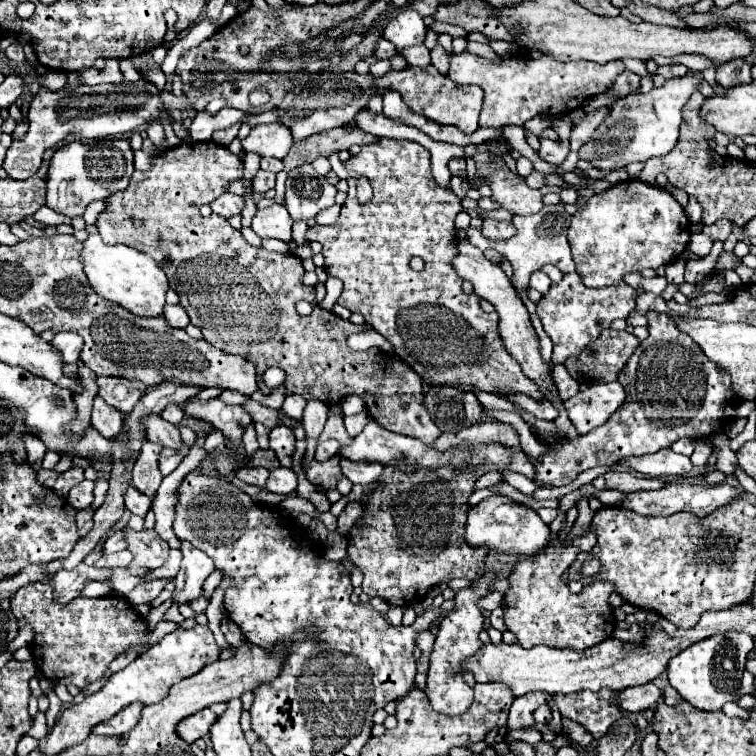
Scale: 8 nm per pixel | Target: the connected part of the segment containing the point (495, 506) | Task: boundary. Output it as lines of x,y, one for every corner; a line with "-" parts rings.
489,497
487,501
469,509
465,539
473,547
501,551
513,557
531,557
547,547
547,543
551,541
551,529
541,521
535,509
517,505
507,497

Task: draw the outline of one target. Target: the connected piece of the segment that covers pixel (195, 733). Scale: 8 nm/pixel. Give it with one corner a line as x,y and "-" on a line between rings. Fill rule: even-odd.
205,709
197,715
185,717
179,725
177,725
177,735
181,735
181,739
185,739
187,743
195,743
197,739
205,737
209,733
209,727
217,721
217,715
211,709

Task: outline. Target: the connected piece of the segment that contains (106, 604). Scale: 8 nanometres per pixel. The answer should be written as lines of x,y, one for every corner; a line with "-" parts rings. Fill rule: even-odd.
31,583
13,593
11,611
17,617
19,627
33,627
35,639
31,643
31,653
39,671
51,683
73,683
79,689
103,677
117,653
129,649
129,645
135,647
147,643
147,649
161,637
165,637
165,633
177,629
177,623
161,621
155,631
147,631
143,621
139,617
133,617
133,607
125,599
113,595
99,599
77,597
67,605
53,603
53,587
45,587
45,583

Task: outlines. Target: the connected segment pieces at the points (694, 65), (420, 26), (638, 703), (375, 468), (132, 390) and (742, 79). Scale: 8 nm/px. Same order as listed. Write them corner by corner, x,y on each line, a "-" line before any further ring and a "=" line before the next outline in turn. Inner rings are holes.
685,53
685,55
677,55
675,57
675,63
681,63
681,65
685,65
685,67
689,67
689,69
693,69
693,71
703,71
705,67
717,67
713,61
709,61
709,59
705,59
703,55
689,55
689,53
=
405,9
385,25
383,37
397,49
405,49
411,45
421,45
425,39
425,31
427,25
423,23
423,17
413,9
=
645,683
637,687
627,687
625,691
617,691
617,703
621,703
621,709
629,713
651,709
659,703
659,699
661,699
661,689
655,683
=
339,455
339,463
341,463
343,475
351,483
369,487
369,485
375,485
377,479
381,477
381,465
379,463
353,463
351,459
341,459
341,455
=
97,377
97,385
99,397
105,399
105,403
109,403
111,407
117,407
123,415
127,415
135,407
135,403
147,389
143,383
121,377
=
735,59
725,65
719,65
715,71
717,71
715,73
717,85
721,85
725,89
741,85
741,83
749,83
749,79
751,79
751,65
745,63
743,59

